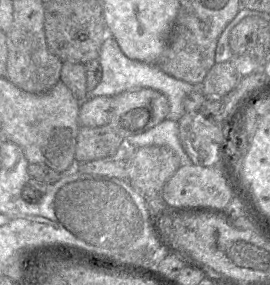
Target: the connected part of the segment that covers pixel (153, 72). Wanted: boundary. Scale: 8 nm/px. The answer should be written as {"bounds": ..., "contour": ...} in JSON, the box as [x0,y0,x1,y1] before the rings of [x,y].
{"bounds":[89,35,199,121],"contour":[[[108,35],[102,45],[99,63],[102,67],[102,79],[90,92],[89,97],[107,96],[115,97],[125,91],[139,89],[154,89],[163,93],[169,101],[168,119],[179,121],[186,113],[184,99],[193,90],[199,88],[191,83],[176,79],[164,71],[157,64],[147,64],[129,59],[119,47],[117,41]]]}

